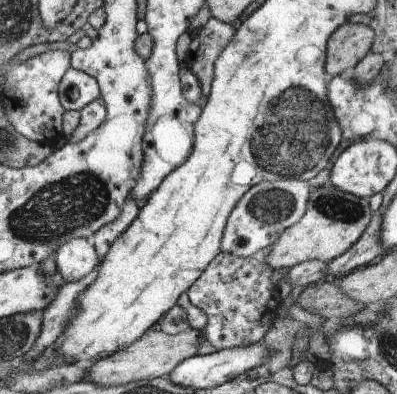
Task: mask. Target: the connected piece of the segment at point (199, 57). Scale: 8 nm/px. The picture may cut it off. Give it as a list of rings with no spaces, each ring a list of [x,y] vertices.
[[[213,16],[193,33],[185,67],[199,78],[204,97],[210,95],[214,64],[224,47],[234,39],[235,33],[232,24],[222,23]]]

